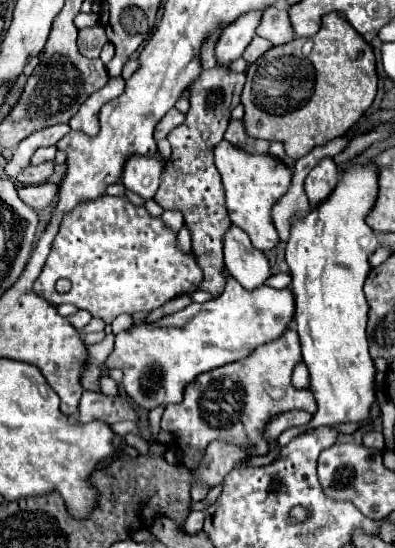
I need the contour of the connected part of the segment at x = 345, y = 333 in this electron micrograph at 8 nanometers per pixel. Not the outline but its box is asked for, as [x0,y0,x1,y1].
[287,164,379,430]

